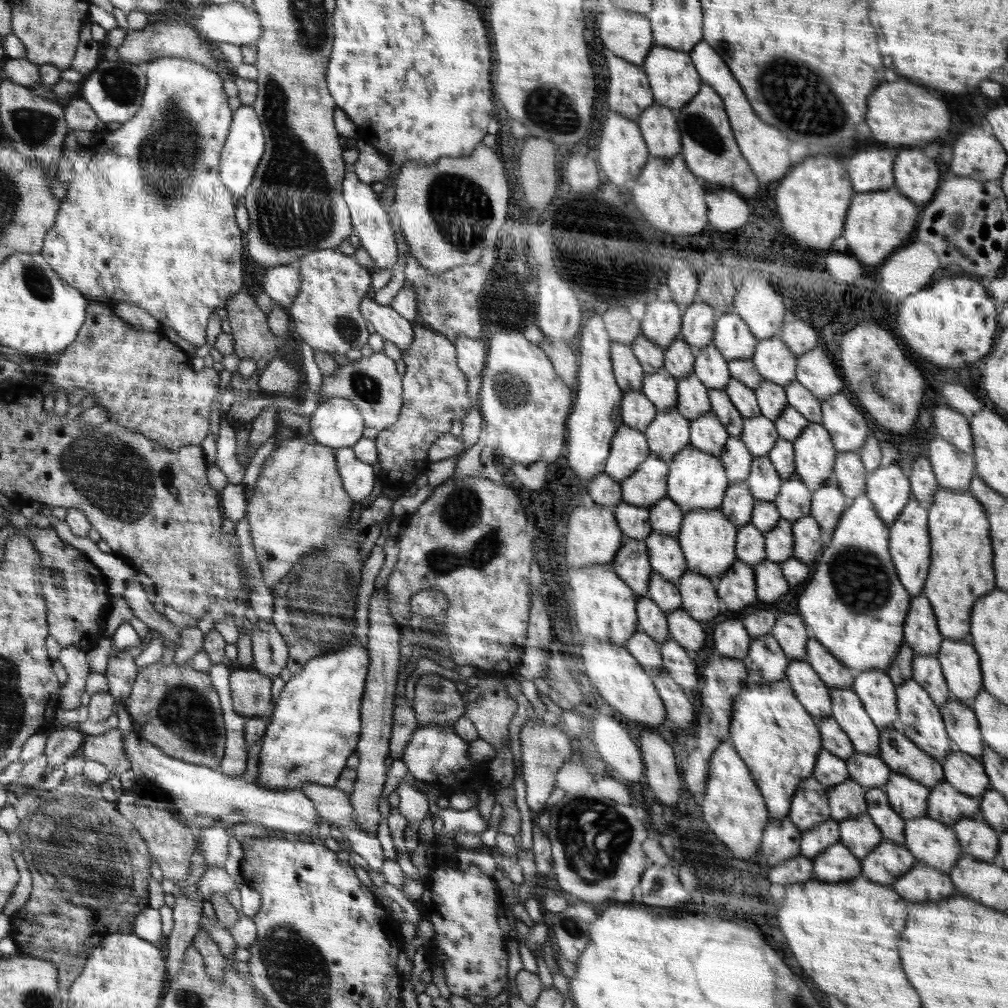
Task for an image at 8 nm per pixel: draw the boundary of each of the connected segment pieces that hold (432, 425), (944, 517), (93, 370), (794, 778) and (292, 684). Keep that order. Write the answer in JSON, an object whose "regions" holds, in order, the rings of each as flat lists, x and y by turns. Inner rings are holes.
{"regions":[[[424,324,412,327,413,340,402,353,405,373,401,375,403,403,398,420,379,431,375,445,379,457,377,474,389,474,404,480,414,480,425,473,429,448,439,436,449,432,452,420,462,419,472,408,468,395,467,378,458,370,454,343]],[[939,487,934,502,928,508,927,525,932,562,924,596,934,608,941,636,944,639,964,640,970,632,970,612,974,602,994,588,989,520,982,504,968,491]],[[98,302,89,305,89,314,78,331,78,338,51,361,53,369,46,380,69,398,72,392,84,388,87,395,94,396,94,404,106,408,110,421,137,429,164,448,176,450,188,444,200,445,210,428,210,406,219,388,219,375,208,367,204,371,195,371,191,367,192,357,178,344,160,344,160,338,156,342,154,332,134,329,117,317,113,307]],[[788,680,760,685,749,682,734,699,729,734,760,789,769,816,776,820,788,817,794,793,803,780,812,776,822,749,817,722,798,702]],[[356,640,336,653,326,653,311,658,302,671,285,682,284,689,273,706,270,722,263,737,257,769,259,775,254,782,268,791,295,790,305,782,324,786,335,786,346,760,356,752,361,732,362,696,366,692,366,677,370,666,370,654]]]}

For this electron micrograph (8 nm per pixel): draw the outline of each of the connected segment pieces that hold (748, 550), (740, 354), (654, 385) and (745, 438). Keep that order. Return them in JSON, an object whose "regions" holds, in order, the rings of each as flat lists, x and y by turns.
{"regions":[[[751,522,738,529,735,555,737,560,752,567,766,559,765,534,762,534]],[[730,312,717,315,712,343,726,361,752,359,757,341,739,314]],[[664,368,644,375,642,392,657,411,677,406,677,379]],[[764,415,743,419,740,439,753,456,767,456,779,439,775,422]]]}

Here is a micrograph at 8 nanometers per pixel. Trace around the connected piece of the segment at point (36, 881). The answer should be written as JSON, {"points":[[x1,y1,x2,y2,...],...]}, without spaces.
{"points":[[83,774,66,777,54,790,46,790,40,796,28,794,19,801,12,800,12,806,20,820,17,829,22,833,26,848,30,849,27,869,33,885,26,904,10,916,13,926,10,937,14,939,20,954,54,963,60,971,61,987,68,990,85,968,89,952,84,943,90,937,98,940,114,932,133,932,133,922,148,906,151,854,148,854,144,838,138,836,137,827,132,826,114,804,102,798,99,783]]}

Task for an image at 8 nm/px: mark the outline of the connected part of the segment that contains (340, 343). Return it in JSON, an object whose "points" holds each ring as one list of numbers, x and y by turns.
{"points":[[338,248,310,252,297,263,297,266,300,290,292,307,287,309,297,341,304,340,310,348,317,348,331,356,333,352,346,355,352,348,363,350,367,346,369,333,366,329,367,322,358,307,370,288,371,273,358,264,354,256,342,254]]}

